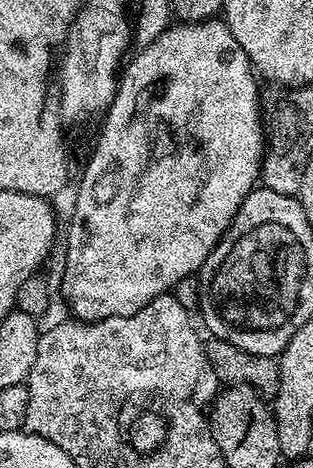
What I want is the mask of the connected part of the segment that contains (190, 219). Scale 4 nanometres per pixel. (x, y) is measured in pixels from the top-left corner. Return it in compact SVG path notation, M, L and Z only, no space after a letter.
M214 18L199 21L197 23L185 23L185 98L183 98L183 100L181 100L181 104L179 104L179 106L185 106L185 108L183 108L183 116L179 116L179 120L177 120L177 122L181 122L181 118L183 118L183 122L185 122L185 124L183 124L183 130L185 130L185 148L183 148L183 154L177 154L177 156L173 156L173 158L167 158L167 150L157 150L157 144L161 144L161 146L167 146L167 144L179 144L179 136L181 136L181 132L177 134L177 122L175 122L175 118L173 118L173 116L165 116L165 104L167 104L167 82L157 80L157 82L151 82L151 86L149 86L147 90L141 90L139 98L135 100L135 110L133 110L133 114L129 114L127 122L125 122L121 128L113 130L107 121L104 119L100 121L100 133L97 136L97 145L94 146L93 153L90 154L89 161L86 162L85 169L81 172L81 181L77 184L77 201L73 204L73 217L69 220L69 233L65 236L65 273L61 276L61 292L65 295L65 300L69 303L70 310L73 311L70 313L72 313L76 319L92 322L94 320L102 320L103 318L111 318L112 316L130 316L139 310L143 310L143 306L147 306L155 298L172 293L181 279L187 278L188 276L196 277L198 273L200 273L201 268L205 264L205 259L209 257L213 247L215 247L215 245L220 242L222 236L225 235L226 230L228 230L231 226L231 222L239 210L239 206L247 198L247 194L253 191L259 180L261 157L265 146L265 138L263 135L263 105L261 103L261 92L259 91L259 87L257 88L257 80L259 81L259 76L253 67L253 63L251 63L247 58L247 54L243 50L243 46L239 46L239 42L235 42L235 38L231 34L231 30L225 25L224 19Z

